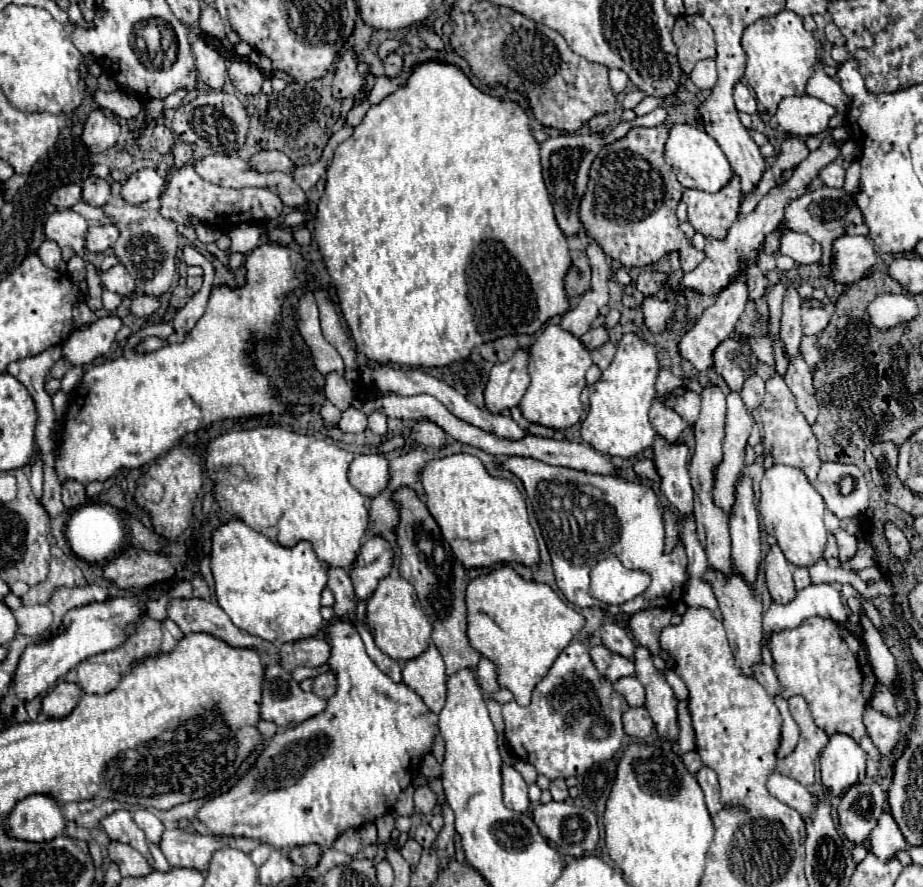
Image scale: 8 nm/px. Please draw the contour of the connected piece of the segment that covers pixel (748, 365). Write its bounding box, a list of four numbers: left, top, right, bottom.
[713,339,757,391]

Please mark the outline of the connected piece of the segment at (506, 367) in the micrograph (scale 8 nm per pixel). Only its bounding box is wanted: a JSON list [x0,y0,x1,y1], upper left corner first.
[485,349,529,413]

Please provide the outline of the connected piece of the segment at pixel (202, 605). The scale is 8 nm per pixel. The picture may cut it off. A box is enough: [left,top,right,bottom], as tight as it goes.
[167,599,279,661]

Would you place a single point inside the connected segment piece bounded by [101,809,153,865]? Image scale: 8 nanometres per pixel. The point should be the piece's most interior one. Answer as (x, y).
(119, 825)

